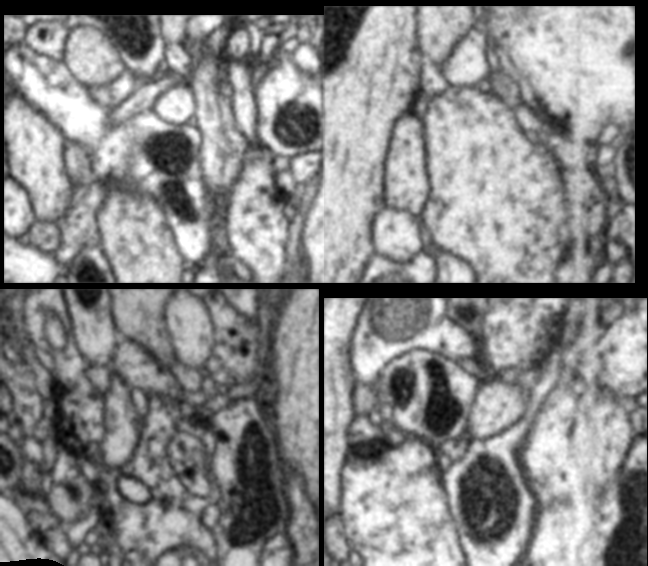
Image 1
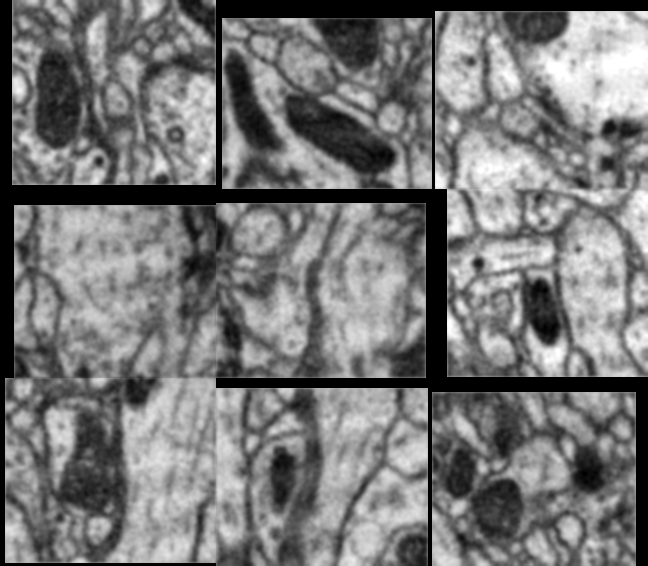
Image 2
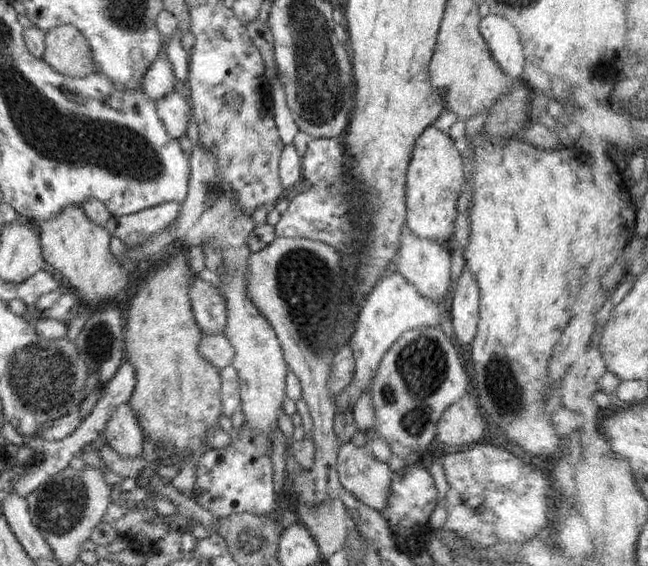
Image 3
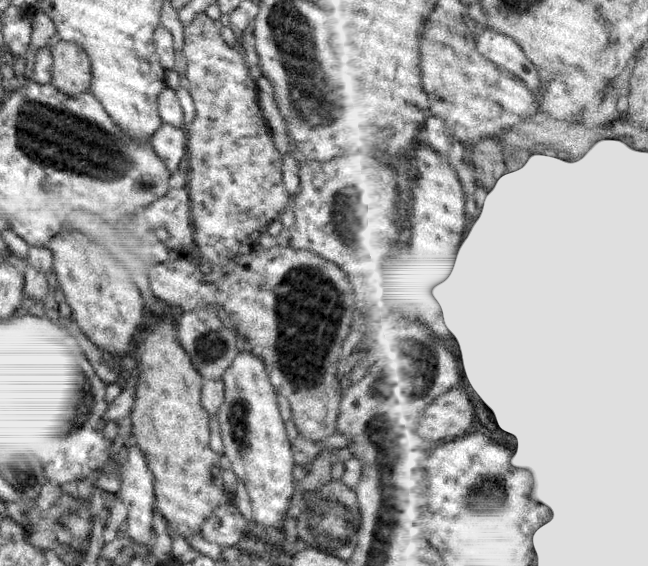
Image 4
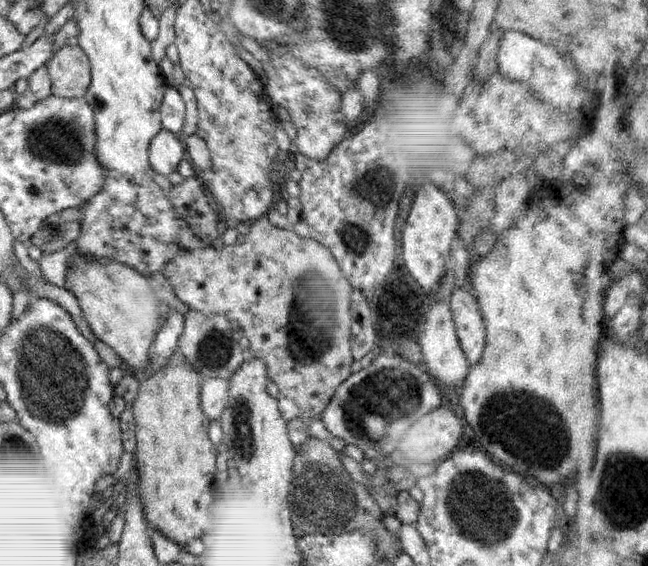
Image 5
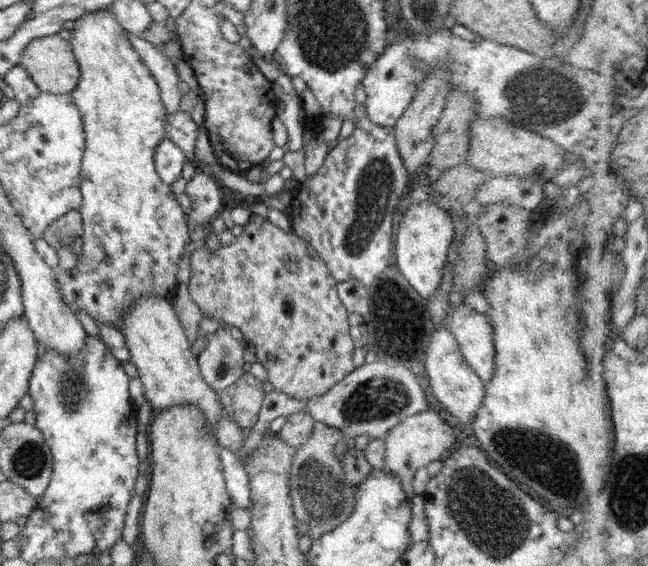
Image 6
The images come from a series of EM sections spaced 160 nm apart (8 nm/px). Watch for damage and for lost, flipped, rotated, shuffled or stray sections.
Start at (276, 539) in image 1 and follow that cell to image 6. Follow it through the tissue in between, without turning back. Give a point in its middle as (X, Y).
(365, 546)

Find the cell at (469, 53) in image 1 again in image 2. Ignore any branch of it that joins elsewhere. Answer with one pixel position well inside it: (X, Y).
(504, 76)

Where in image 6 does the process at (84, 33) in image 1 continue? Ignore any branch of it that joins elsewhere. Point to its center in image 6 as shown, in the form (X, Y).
(50, 61)

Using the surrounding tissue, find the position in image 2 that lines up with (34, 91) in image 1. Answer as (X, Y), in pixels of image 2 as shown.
(251, 94)

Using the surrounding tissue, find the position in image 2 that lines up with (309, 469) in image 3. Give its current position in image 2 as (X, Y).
(107, 95)

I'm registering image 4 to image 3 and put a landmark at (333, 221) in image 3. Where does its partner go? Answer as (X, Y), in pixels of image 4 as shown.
(338, 233)

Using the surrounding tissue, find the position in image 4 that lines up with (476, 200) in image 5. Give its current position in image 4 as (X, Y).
(479, 192)

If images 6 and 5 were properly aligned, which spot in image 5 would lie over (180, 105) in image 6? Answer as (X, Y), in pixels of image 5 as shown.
(176, 100)

